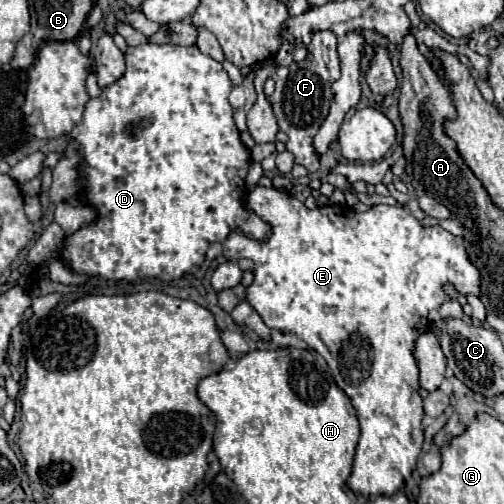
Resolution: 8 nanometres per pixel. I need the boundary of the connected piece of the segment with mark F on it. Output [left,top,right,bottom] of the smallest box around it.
[268,31,340,173]

